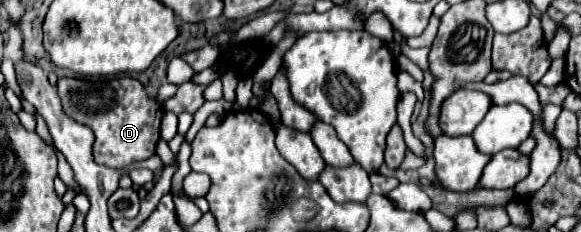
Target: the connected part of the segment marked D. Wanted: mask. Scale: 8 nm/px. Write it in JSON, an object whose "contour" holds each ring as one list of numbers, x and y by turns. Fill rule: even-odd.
{"contour":[[64,76,58,80,56,90,64,112,89,126,96,136,94,158,96,162,108,168,124,168,134,162,148,160,156,152,156,142,160,140,160,120,164,108,156,102,154,96,144,92,144,86,130,76,112,76,100,80,80,80]]}

